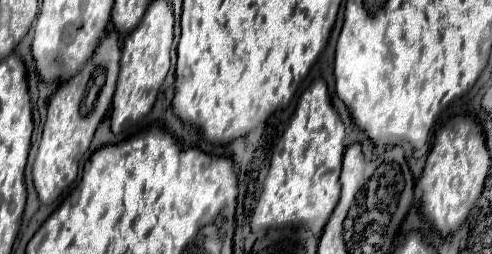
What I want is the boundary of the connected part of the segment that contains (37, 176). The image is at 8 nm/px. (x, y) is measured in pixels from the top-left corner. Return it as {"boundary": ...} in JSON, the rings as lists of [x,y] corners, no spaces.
{"boundary":[[[109,31],[95,49],[89,65],[85,65],[81,73],[73,77],[73,81],[61,85],[51,97],[41,147],[33,165],[33,183],[43,205],[51,205],[77,179],[79,161],[89,149],[93,135],[111,105],[119,73],[119,59],[119,37],[115,31]]]}

